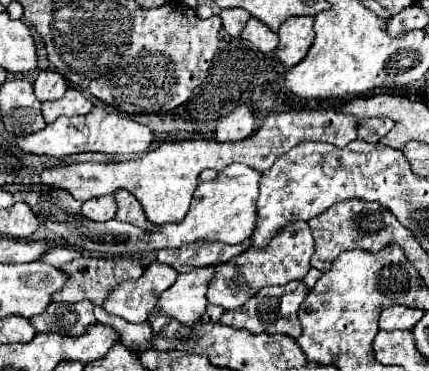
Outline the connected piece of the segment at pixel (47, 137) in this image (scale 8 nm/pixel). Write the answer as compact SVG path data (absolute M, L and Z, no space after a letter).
M94 107L88 115L82 117L58 117L48 123L44 129L16 137L16 147L24 153L50 155L56 159L64 159L72 153L82 151L100 151L100 153L144 153L152 143L152 131L146 125L140 125L132 119L124 119L116 113L108 113L102 107Z

